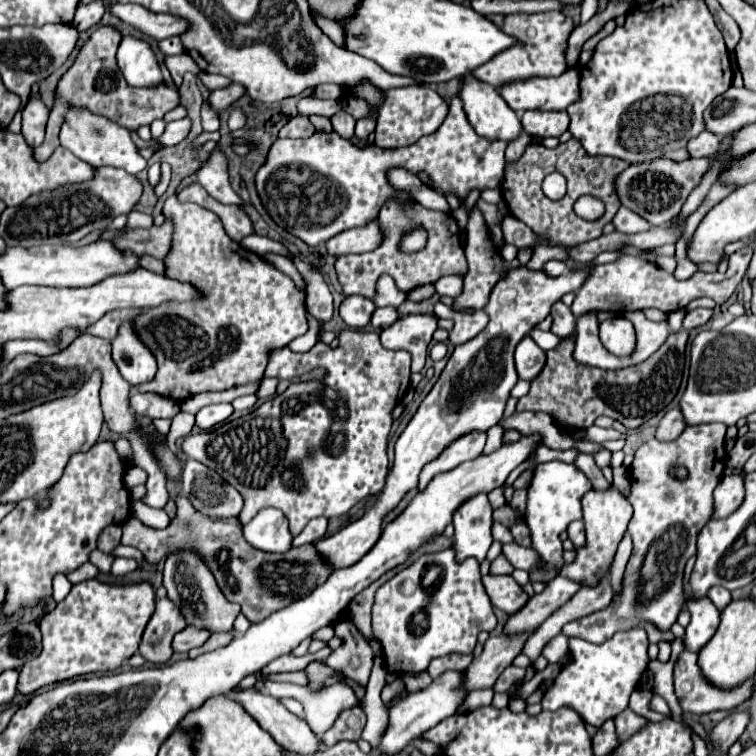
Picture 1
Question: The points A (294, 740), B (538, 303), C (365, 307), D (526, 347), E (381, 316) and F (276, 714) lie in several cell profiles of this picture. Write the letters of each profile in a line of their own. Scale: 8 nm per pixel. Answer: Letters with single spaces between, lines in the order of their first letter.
A F
B
C
D
E

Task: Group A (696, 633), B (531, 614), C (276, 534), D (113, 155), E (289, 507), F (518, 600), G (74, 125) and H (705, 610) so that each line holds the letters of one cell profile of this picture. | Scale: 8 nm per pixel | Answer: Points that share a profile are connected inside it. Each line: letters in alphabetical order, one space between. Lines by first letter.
A H
B
C
D G
E
F

